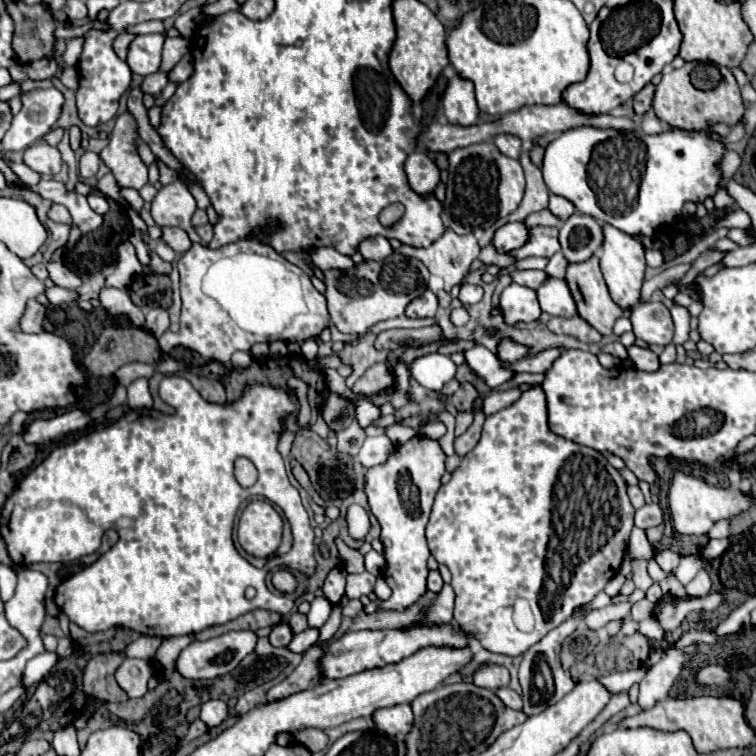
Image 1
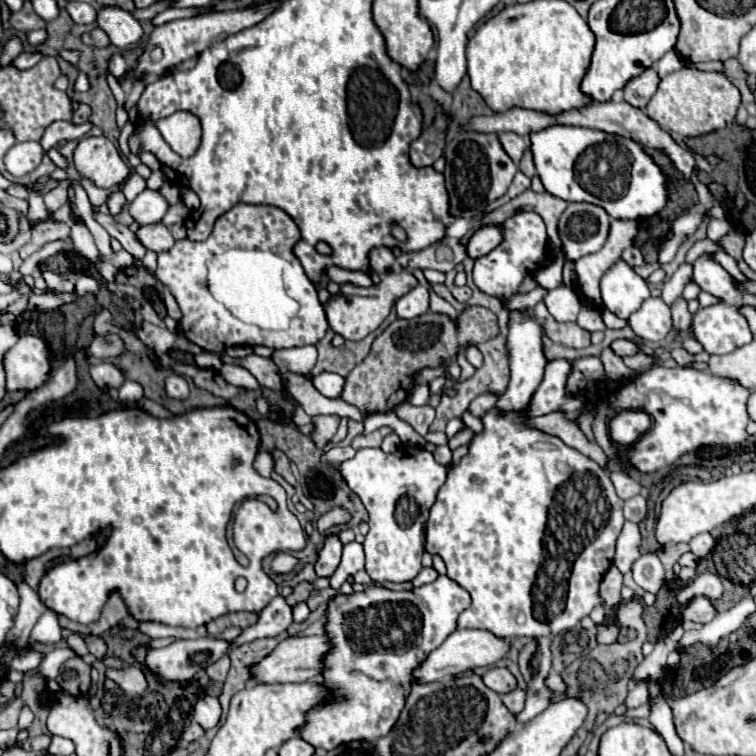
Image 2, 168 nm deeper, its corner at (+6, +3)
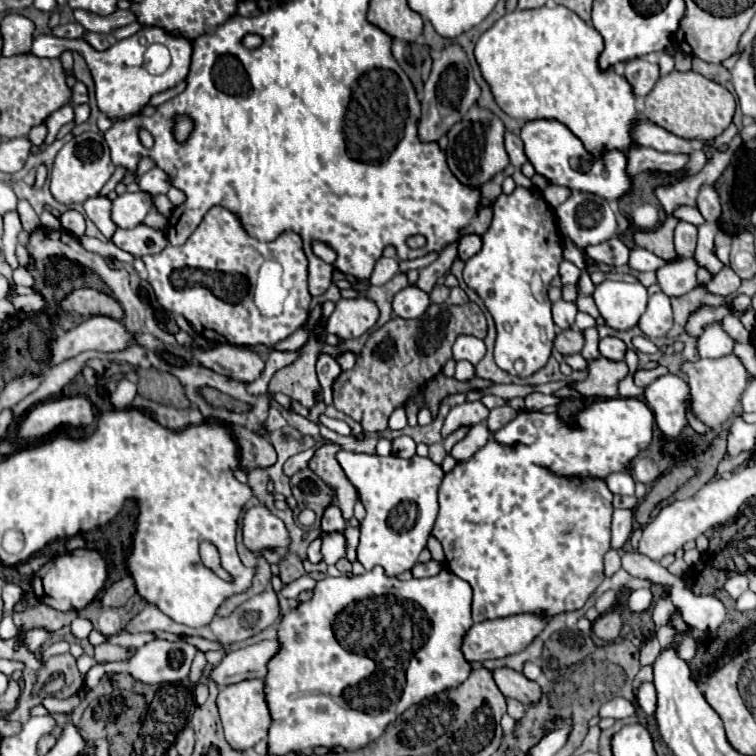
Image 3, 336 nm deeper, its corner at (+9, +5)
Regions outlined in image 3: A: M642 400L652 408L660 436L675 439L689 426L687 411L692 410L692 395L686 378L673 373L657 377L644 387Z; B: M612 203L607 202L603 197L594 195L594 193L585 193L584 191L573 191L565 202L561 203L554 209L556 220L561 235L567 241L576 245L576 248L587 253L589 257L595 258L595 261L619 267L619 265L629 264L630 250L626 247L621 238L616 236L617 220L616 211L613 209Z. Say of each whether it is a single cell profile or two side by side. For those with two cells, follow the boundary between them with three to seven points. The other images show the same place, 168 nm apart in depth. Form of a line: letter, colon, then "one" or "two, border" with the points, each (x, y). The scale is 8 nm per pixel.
A: one
B: two, border (616, 236), (601, 243), (592, 244), (582, 250)

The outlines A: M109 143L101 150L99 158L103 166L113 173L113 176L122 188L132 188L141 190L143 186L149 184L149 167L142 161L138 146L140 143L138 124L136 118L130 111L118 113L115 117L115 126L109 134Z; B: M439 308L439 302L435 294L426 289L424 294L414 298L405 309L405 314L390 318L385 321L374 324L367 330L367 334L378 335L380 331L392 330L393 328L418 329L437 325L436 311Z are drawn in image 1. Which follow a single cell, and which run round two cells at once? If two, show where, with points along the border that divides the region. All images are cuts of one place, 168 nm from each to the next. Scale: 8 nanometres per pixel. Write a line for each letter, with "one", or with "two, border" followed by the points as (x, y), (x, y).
A: one
B: two, border (404, 315), (415, 318), (432, 316), (435, 318)

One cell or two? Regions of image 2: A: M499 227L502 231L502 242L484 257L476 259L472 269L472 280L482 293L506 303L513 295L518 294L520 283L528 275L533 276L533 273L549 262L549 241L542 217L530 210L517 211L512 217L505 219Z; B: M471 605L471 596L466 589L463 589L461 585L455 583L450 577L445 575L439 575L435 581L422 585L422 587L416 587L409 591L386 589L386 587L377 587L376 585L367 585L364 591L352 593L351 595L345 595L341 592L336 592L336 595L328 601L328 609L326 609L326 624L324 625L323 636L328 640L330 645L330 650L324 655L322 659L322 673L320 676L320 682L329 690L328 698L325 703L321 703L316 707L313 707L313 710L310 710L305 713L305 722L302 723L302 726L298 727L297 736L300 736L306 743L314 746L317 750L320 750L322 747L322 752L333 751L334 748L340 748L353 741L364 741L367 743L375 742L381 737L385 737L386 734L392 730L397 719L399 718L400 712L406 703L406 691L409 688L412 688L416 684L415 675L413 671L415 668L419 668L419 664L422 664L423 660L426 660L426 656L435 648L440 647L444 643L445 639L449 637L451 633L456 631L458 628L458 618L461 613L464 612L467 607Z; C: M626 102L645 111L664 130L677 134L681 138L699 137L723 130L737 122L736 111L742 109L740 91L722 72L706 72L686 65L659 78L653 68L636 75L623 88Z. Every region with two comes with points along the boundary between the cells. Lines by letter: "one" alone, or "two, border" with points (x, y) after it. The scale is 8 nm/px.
A: one
B: one
C: two, border (661, 78), (653, 94), (644, 110)

